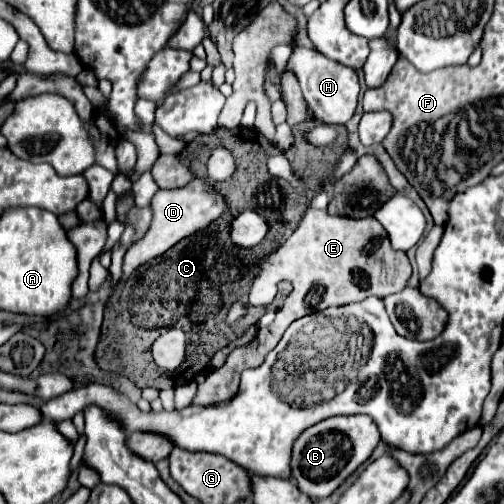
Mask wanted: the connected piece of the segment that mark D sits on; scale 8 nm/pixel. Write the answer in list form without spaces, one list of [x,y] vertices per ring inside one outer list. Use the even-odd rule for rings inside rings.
[[[191,179],[185,187],[179,187],[179,189],[169,189],[169,191],[159,189],[151,199],[151,209],[153,209],[153,219],[147,233],[139,241],[135,241],[123,257],[122,270],[123,277],[126,279],[149,259],[163,255],[183,237],[189,237],[191,233],[205,229],[211,221],[215,221],[225,211],[225,201],[203,179]]]

